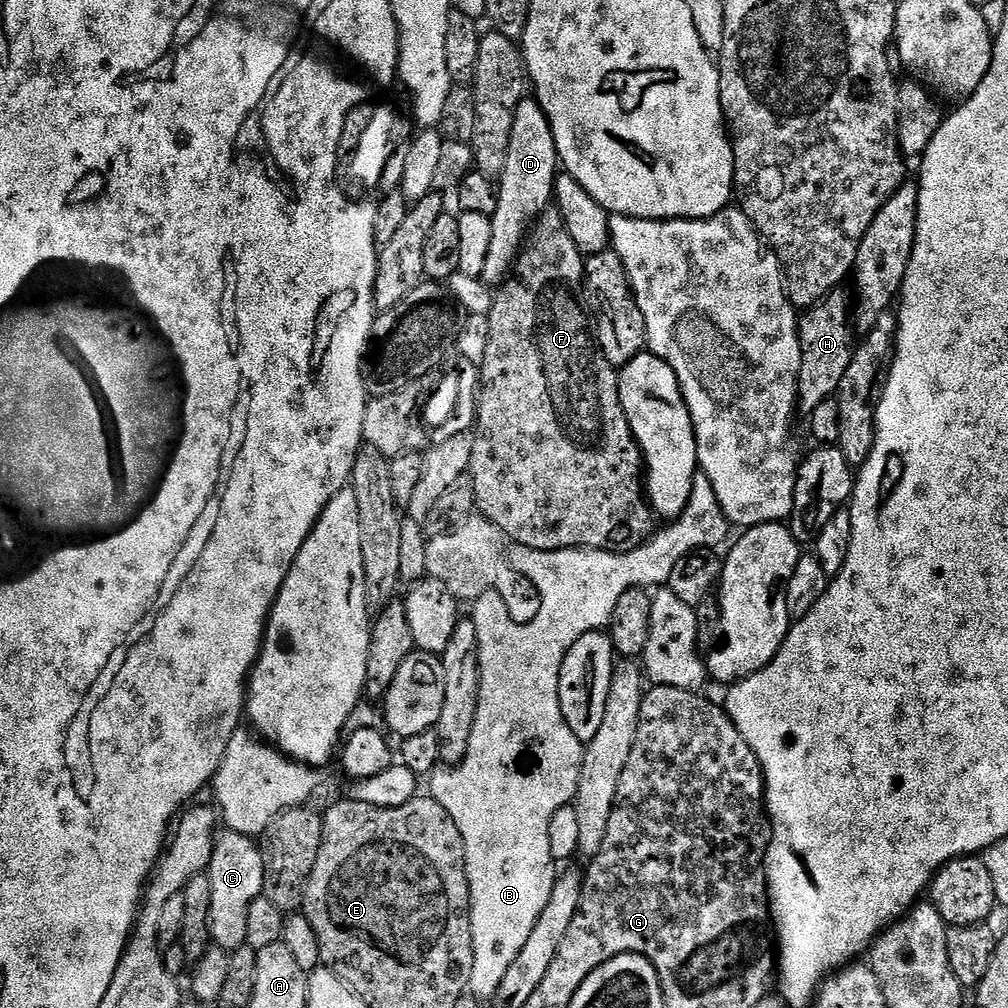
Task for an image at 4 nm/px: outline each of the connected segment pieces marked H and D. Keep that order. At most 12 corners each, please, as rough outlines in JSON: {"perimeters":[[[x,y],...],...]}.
{"perimeters":[[[829,292],[799,317],[799,411],[839,389],[852,361],[850,296]],[[515,110],[480,277],[498,288],[553,199],[559,166],[545,112]]]}

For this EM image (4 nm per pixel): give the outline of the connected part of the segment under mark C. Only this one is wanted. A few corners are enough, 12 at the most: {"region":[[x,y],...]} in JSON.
{"region":[[216,836],[208,934],[230,954],[247,945],[246,914],[264,894],[259,847]]}

